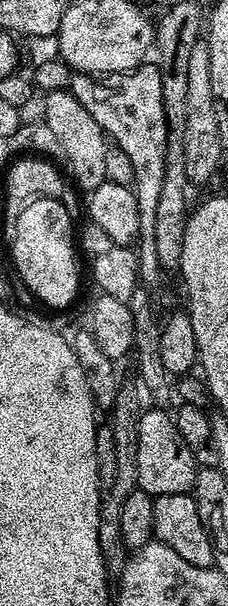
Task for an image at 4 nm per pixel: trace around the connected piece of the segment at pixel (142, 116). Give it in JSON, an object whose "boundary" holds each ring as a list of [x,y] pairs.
{"boundary":[[[141,65],[125,74],[113,74],[97,77],[90,74],[73,74],[70,90],[82,105],[86,105],[86,110],[94,121],[104,131],[105,136],[115,146],[122,149],[122,153],[130,156],[131,163],[134,164],[134,181],[131,189],[134,197],[138,201],[138,233],[140,237],[136,242],[137,259],[139,261],[139,284],[150,293],[156,293],[162,285],[164,277],[163,268],[158,261],[158,253],[155,252],[154,242],[154,216],[158,213],[158,201],[162,194],[162,181],[166,177],[166,145],[168,144],[168,122],[166,121],[166,109],[162,99],[162,77],[159,66]]]}

